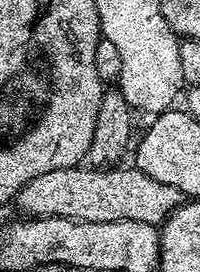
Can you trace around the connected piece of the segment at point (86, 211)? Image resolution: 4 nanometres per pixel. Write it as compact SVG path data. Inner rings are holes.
M81 166L68 169L56 169L52 173L40 173L28 185L18 190L16 204L26 217L41 217L43 219L79 219L85 223L103 223L104 221L144 221L161 225L173 211L184 201L184 196L170 181L148 171L130 169L89 169L82 171Z

